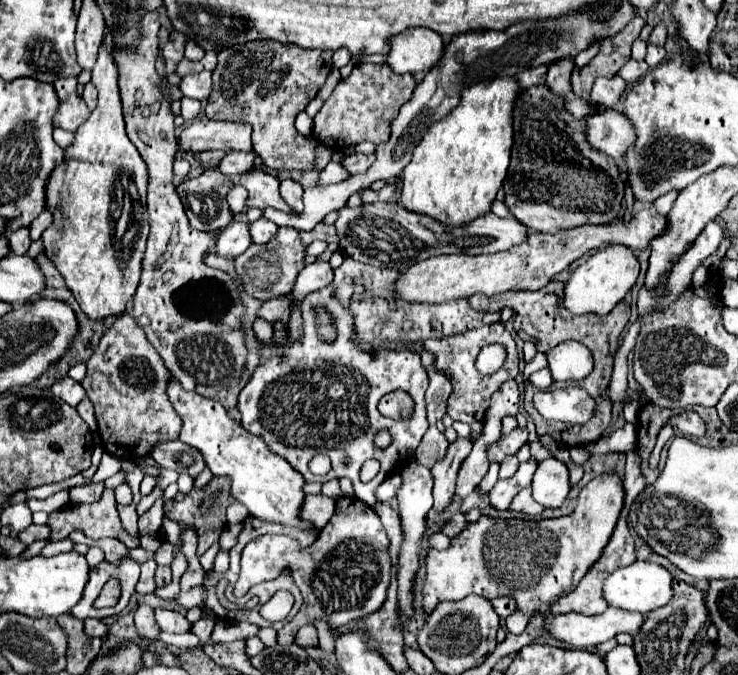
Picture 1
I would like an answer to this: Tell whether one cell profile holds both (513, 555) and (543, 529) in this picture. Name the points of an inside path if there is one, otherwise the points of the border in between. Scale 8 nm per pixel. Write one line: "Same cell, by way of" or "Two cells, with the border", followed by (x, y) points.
Same cell, by way of (531, 548)

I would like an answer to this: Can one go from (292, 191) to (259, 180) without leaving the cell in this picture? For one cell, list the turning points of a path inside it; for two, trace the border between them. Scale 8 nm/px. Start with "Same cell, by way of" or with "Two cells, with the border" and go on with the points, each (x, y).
Two cells, with the border (279, 182), (280, 196), (282, 197), (282, 200), (286, 202), (286, 204), (290, 207), (290, 212)

